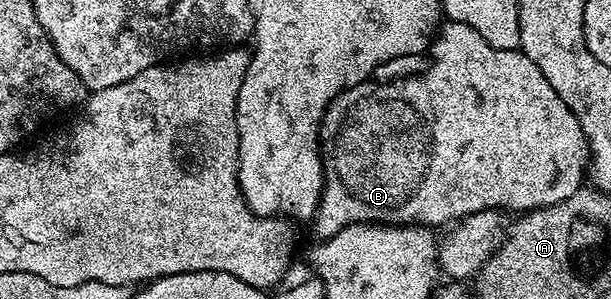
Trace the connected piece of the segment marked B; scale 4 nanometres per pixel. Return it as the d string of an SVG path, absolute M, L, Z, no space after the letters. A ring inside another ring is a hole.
M448 21L435 32L430 44L431 55L432 64L429 62L419 74L394 79L392 82L381 82L379 85L365 81L355 87L347 87L332 98L332 104L320 118L320 127L332 127L332 135L396 135L396 155L328 155L328 167L324 170L324 190L320 192L320 204L316 207L314 216L316 231L321 240L326 240L343 227L355 223L412 224L436 229L439 223L451 224L479 211L503 209L505 212L527 213L537 207L549 207L558 201L566 201L566 197L570 197L570 193L577 191L585 182L590 156L588 138L582 133L582 125L578 125L578 117L574 117L566 101L562 101L562 97L554 93L550 81L542 77L542 69L538 69L538 65L534 65L534 61L530 61L530 57L526 57L523 51L494 49L494 45L482 41L482 37L474 33L470 25Z

